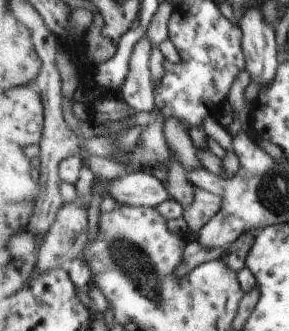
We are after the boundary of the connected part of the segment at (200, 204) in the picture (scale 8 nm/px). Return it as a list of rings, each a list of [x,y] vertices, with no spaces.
[[[194,187],[194,200],[183,209],[183,217],[187,223],[187,229],[191,230],[193,235],[199,235],[201,229],[209,223],[209,220],[218,213],[223,201],[220,195],[210,191]]]

